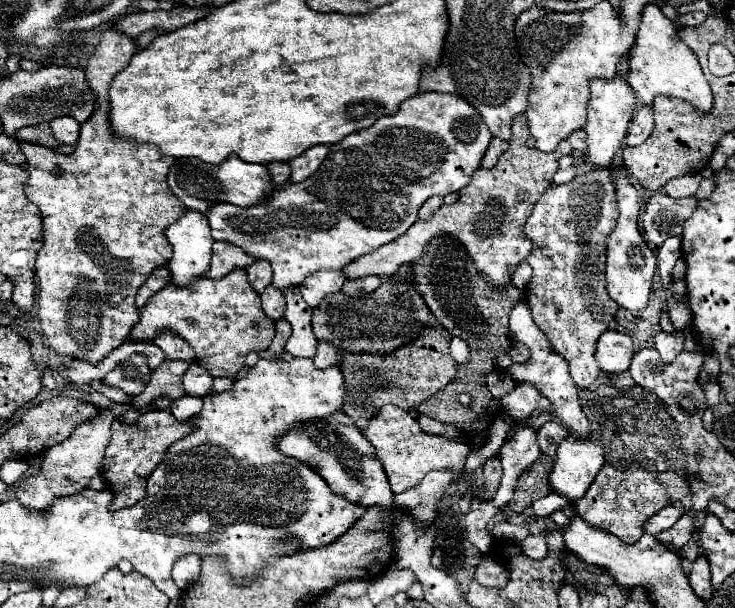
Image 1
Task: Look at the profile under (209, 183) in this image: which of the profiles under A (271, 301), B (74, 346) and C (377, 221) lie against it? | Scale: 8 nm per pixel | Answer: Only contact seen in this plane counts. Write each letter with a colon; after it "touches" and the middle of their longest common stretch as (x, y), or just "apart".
A: apart
B: touches (170, 188)
C: touches (240, 206)

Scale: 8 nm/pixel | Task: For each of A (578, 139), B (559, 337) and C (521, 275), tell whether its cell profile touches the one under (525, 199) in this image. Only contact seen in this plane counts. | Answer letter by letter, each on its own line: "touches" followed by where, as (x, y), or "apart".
A: touches (570, 143)
B: touches (528, 218)
C: touches (514, 270)

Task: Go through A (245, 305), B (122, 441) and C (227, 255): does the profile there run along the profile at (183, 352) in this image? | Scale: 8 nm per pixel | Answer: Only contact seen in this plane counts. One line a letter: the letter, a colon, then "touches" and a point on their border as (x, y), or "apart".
A: touches (180, 337)
B: apart
C: apart

